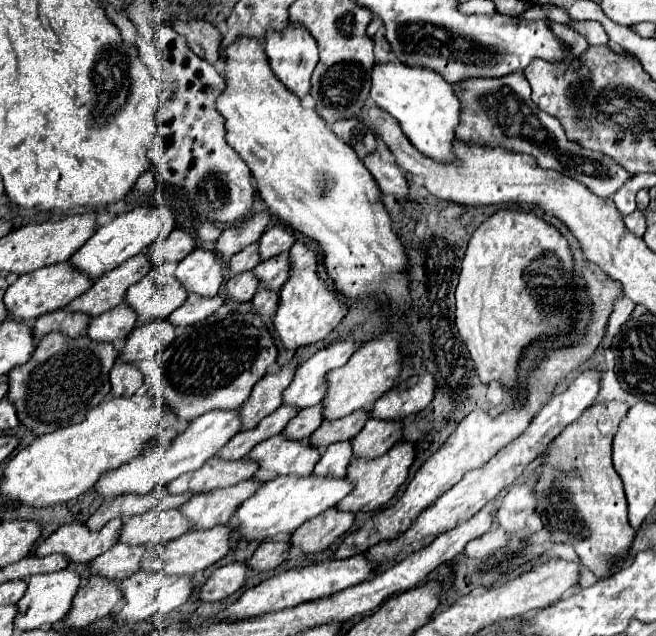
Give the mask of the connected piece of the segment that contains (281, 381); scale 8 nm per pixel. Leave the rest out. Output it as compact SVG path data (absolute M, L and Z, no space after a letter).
M292 361L288 365L282 365L276 373L266 373L256 385L250 395L250 399L240 407L242 417L242 429L254 429L266 415L274 413L282 405L282 391L286 389L286 383L294 379L294 371L300 363Z

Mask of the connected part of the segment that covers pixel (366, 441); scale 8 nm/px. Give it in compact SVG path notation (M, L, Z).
M370 419L366 427L352 439L354 445L354 457L362 459L374 459L390 451L392 445L396 445L402 439L402 421L392 423L384 419Z

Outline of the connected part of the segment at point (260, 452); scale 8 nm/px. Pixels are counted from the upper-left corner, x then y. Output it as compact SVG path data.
M274 435L256 445L248 457L260 463L260 469L254 473L254 479L266 483L290 473L310 475L320 459L320 449L310 447L308 441L296 441L286 439L284 435Z

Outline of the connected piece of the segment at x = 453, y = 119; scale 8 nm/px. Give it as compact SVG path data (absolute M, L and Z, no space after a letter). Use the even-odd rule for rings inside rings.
M390 57L388 61L376 61L372 67L370 97L380 109L390 113L400 123L404 135L418 151L442 163L456 161L452 141L454 129L458 125L460 101L456 99L452 85L446 83L442 75L430 71L428 67L408 67L398 57Z

